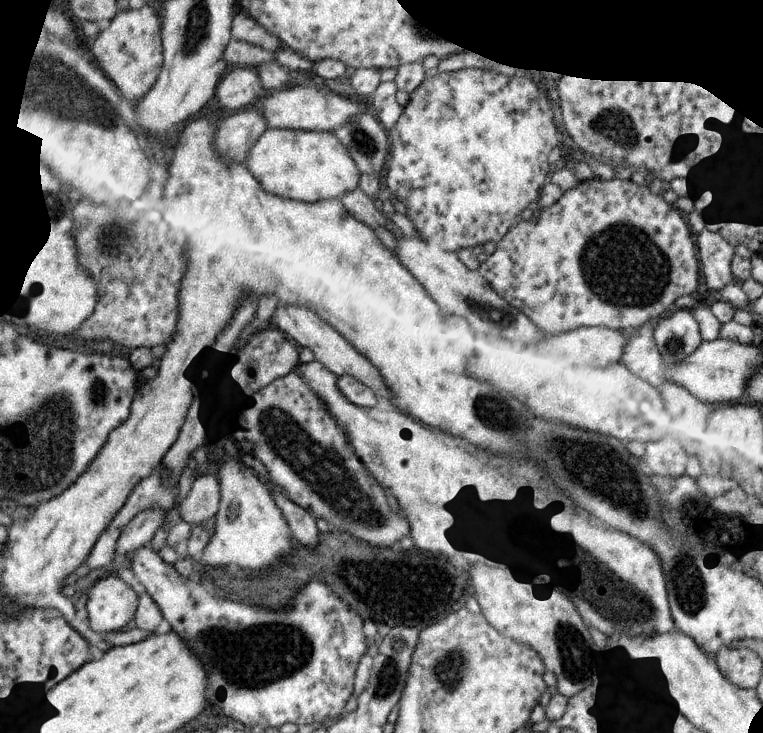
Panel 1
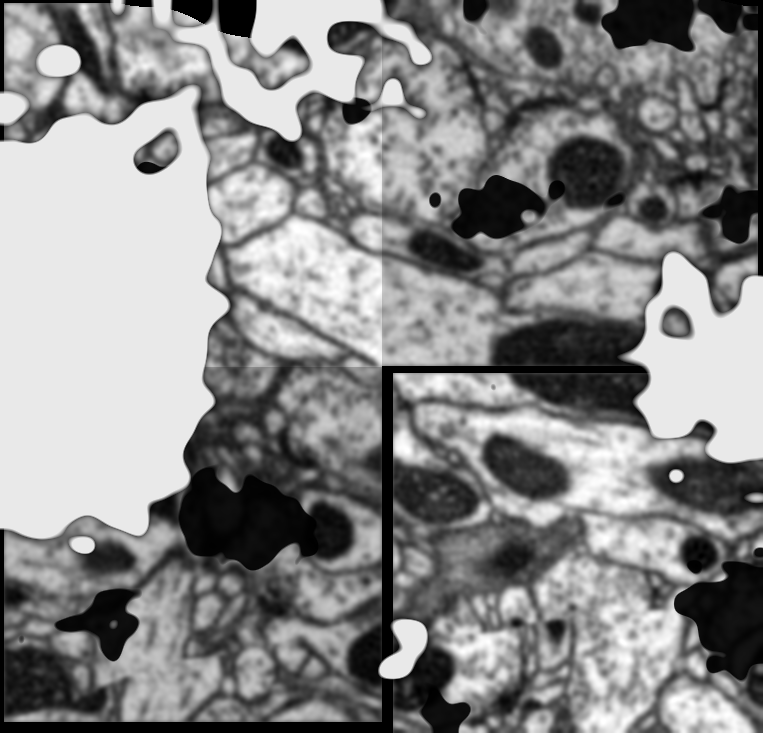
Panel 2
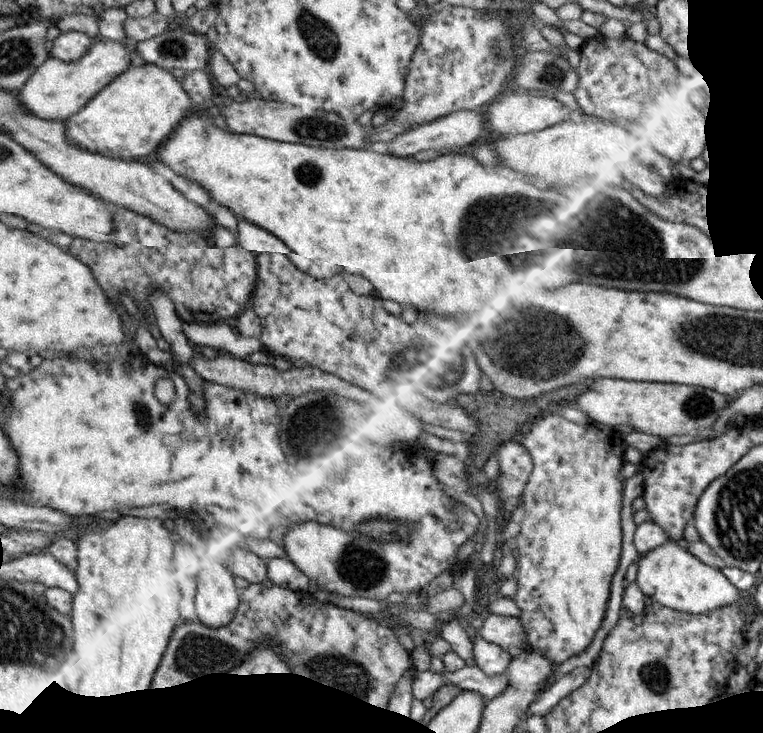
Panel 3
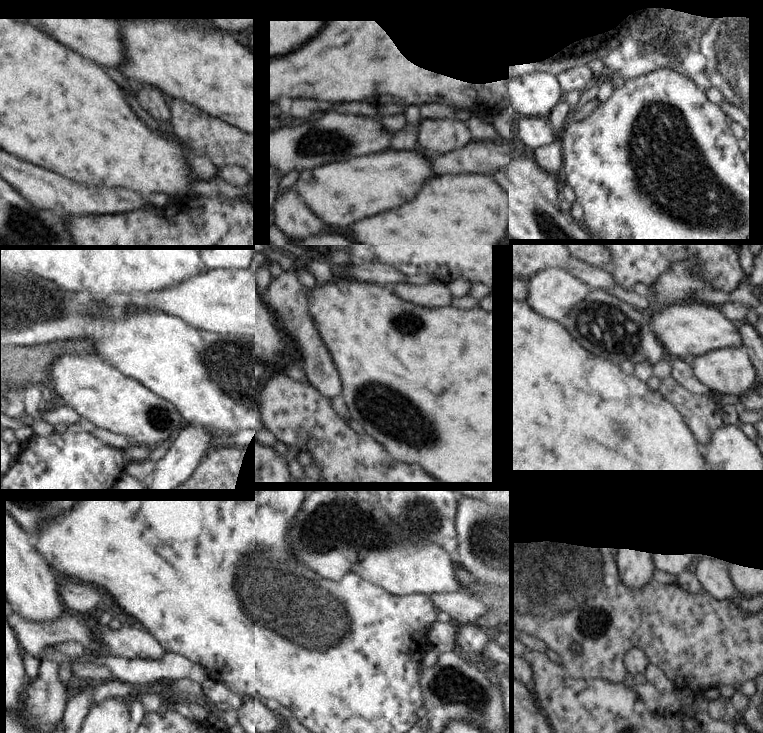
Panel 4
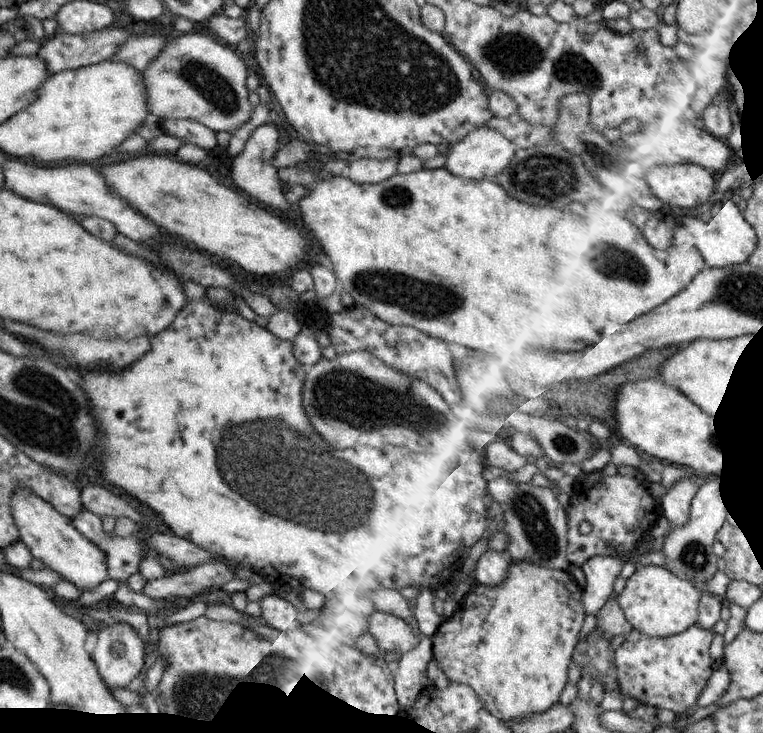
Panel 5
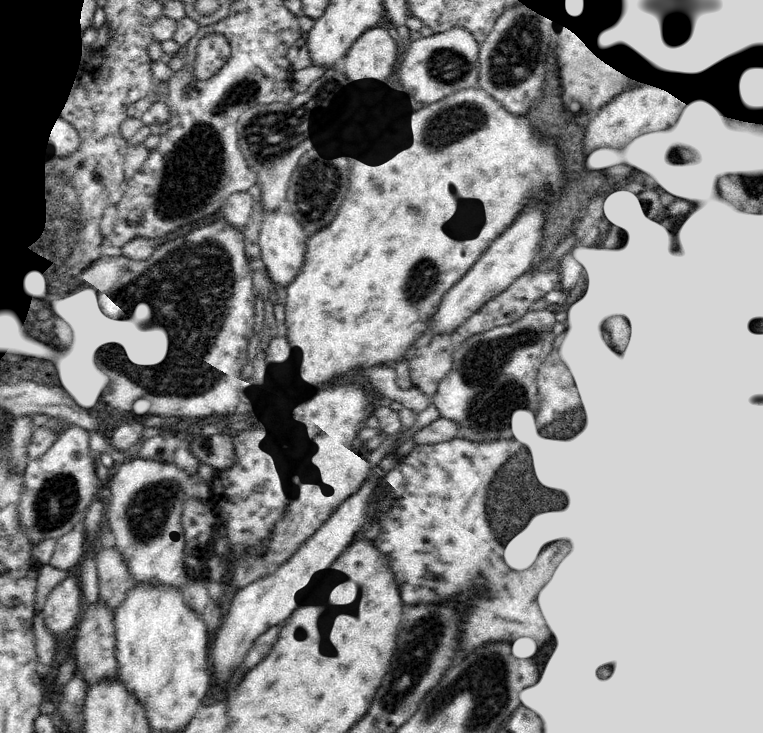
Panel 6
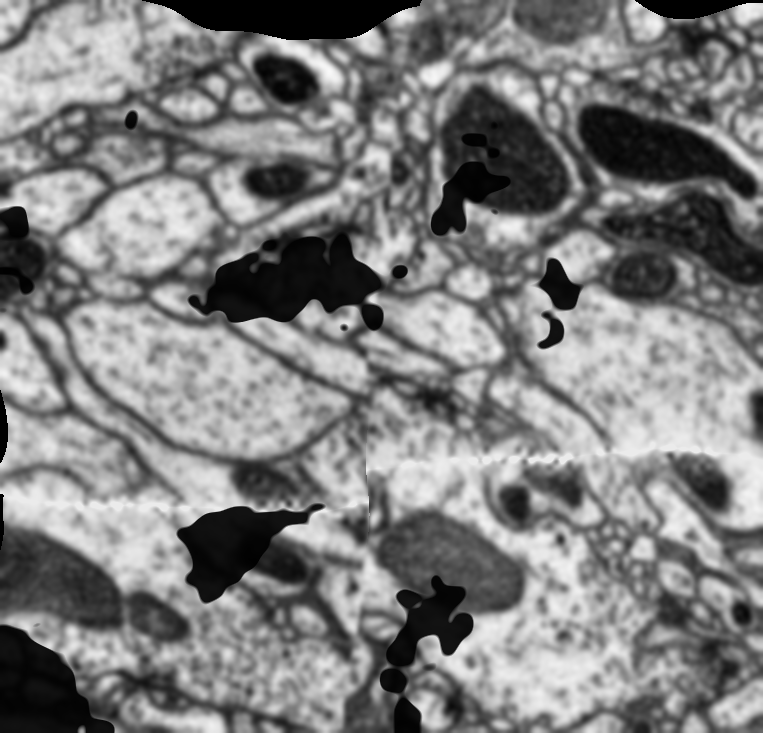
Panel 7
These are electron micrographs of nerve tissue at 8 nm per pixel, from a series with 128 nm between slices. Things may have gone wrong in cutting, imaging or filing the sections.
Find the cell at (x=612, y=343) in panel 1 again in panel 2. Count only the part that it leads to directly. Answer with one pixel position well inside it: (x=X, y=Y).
(x=542, y=256)

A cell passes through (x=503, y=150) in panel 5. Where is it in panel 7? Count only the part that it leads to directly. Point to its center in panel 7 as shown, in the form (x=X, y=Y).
(x=577, y=256)

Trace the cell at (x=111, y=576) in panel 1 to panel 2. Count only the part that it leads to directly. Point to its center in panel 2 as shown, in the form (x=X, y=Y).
(x=256, y=671)

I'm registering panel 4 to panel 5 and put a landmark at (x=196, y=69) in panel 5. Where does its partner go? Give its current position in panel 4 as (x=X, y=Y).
(x=513, y=171)

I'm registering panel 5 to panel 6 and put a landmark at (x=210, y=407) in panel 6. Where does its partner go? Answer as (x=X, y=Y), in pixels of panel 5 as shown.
(x=300, y=103)

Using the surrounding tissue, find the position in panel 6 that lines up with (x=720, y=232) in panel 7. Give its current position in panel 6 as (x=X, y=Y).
(x=290, y=120)

